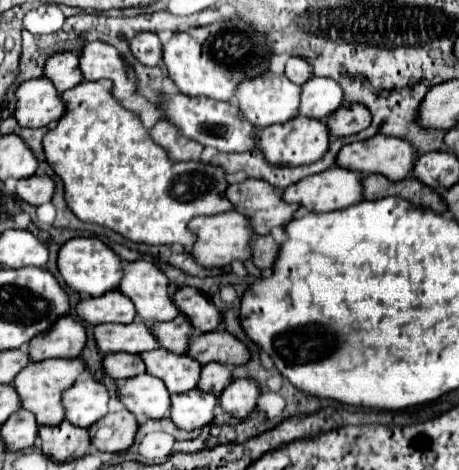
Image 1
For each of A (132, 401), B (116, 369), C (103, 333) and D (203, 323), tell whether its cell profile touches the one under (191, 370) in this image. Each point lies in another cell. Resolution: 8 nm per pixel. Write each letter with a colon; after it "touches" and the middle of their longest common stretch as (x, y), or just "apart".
A: touches (161, 380)
B: touches (143, 362)
C: touches (149, 350)
D: apart

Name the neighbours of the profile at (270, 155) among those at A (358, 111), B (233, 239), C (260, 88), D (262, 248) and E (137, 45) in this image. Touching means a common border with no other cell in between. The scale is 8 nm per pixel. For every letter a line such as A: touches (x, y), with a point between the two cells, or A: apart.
A: touches (327, 131)
B: apart
C: touches (277, 123)
D: apart
E: apart

